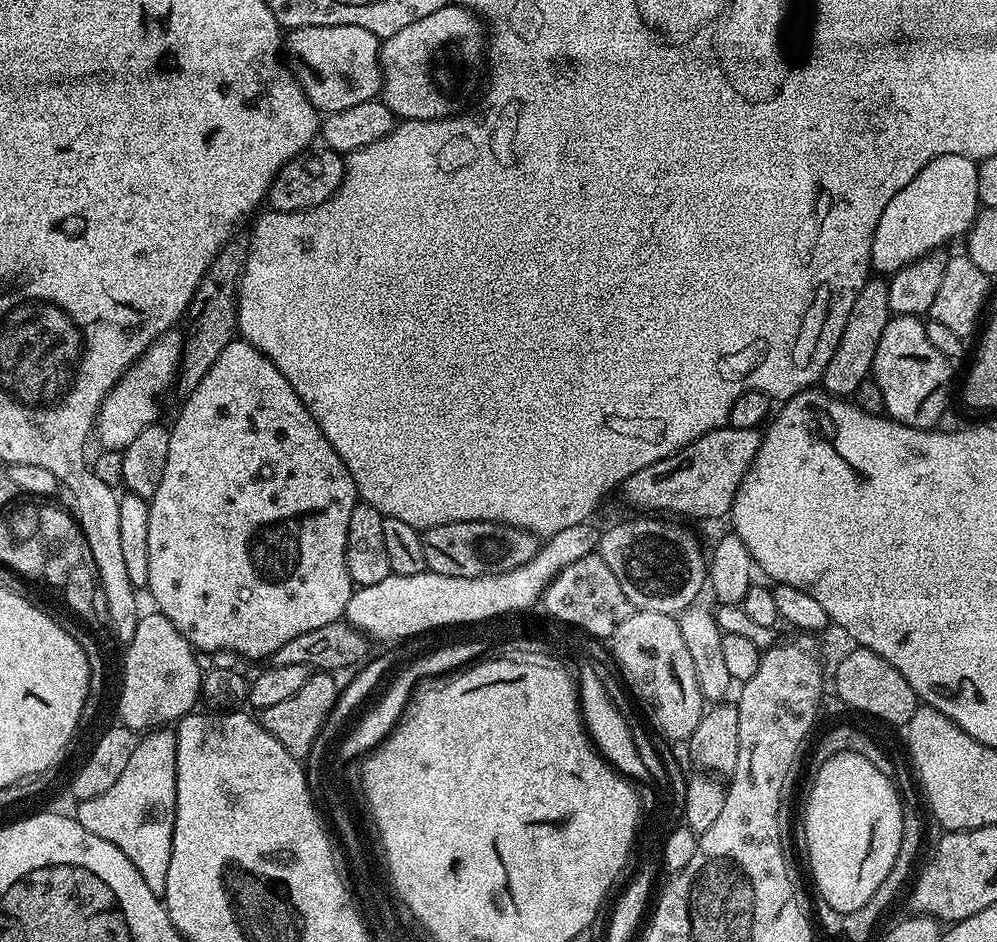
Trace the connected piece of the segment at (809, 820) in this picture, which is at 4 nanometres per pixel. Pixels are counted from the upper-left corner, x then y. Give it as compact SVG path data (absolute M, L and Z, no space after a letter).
M843 752L834 758L819 761L820 769L812 780L808 801L804 804L804 844L808 847L808 868L816 883L819 899L826 901L834 910L853 912L866 906L874 890L886 882L886 874L894 870L894 862L900 856L904 804L892 785L892 776L878 770L874 762L862 758L862 754Z

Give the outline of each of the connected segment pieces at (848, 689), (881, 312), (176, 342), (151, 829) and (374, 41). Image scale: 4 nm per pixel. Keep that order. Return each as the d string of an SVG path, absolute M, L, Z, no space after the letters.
M853 647L853 652L848 652L840 660L836 668L836 692L844 704L873 716L876 720L885 720L888 724L907 725L908 719L916 713L918 697L916 691L898 674L886 658L874 654L869 648Z
M869 278L862 290L858 290L858 298L854 298L854 306L850 310L850 318L846 318L846 330L842 330L838 350L834 350L830 362L826 362L826 370L822 377L823 391L829 396L855 397L858 386L862 386L862 382L871 377L874 354L878 350L882 330L886 330L886 322L890 322L893 315L890 310L888 280Z
M179 331L165 332L151 344L137 360L122 374L122 378L106 394L100 404L100 413L94 425L95 439L100 439L100 448L123 450L138 438L138 433L147 424L157 423L160 417L160 399L176 383L176 373L180 371L182 336Z
M163 726L155 730L145 731L134 746L134 754L130 754L130 762L126 762L126 770L122 770L118 782L106 790L106 794L98 794L98 798L79 801L75 805L74 819L90 834L98 834L98 838L106 838L106 842L114 842L130 862L134 862L134 870L142 874L146 886L156 893L163 893L166 886L166 870L170 870L170 850L174 842L174 818L176 817L176 734L171 727Z
M302 26L301 28L291 29L287 33L286 39L282 44L282 52L286 57L288 69L292 71L292 77L298 82L298 86L302 86L302 90L306 94L306 98L310 98L310 102L321 113L337 112L338 110L347 110L349 106L358 106L358 102L366 102L367 100L375 100L380 96L380 46L381 37L376 36L370 30L362 30L362 26Z

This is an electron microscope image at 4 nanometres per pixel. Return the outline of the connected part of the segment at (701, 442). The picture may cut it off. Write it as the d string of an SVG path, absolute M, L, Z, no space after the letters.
M715 428L690 442L690 446L650 466L642 466L638 474L630 474L623 482L622 492L634 507L645 508L648 514L677 512L696 520L727 517L738 494L738 486L742 486L742 478L746 478L758 454L760 438L757 429Z

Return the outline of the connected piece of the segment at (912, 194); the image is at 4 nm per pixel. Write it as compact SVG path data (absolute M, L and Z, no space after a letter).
M942 154L930 161L882 210L878 230L874 230L872 268L880 274L902 270L913 260L921 260L955 236L963 237L976 221L981 207L978 198L978 164L962 154Z

